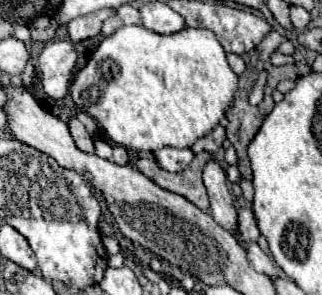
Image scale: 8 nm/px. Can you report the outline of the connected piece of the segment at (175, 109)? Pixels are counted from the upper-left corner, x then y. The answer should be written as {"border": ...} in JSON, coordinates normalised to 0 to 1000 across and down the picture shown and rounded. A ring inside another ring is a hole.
{"border":[[[382,88],[307,142],[301,169],[220,285],[220,332],[245,373],[301,407],[326,454],[394,508],[494,508],[512,495],[587,502],[643,461],[717,366],[736,251],[711,231],[699,169],[655,102],[575,95],[550,115],[481,115],[444,88]]]}

